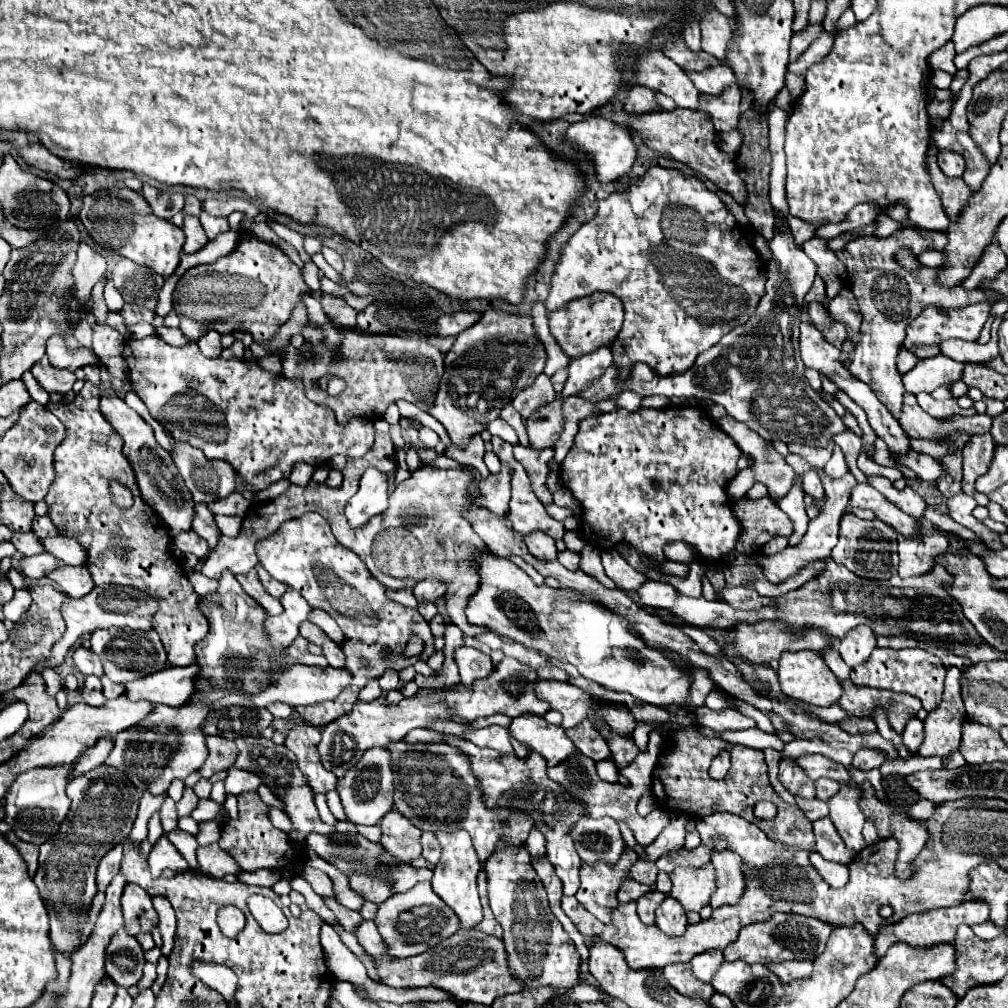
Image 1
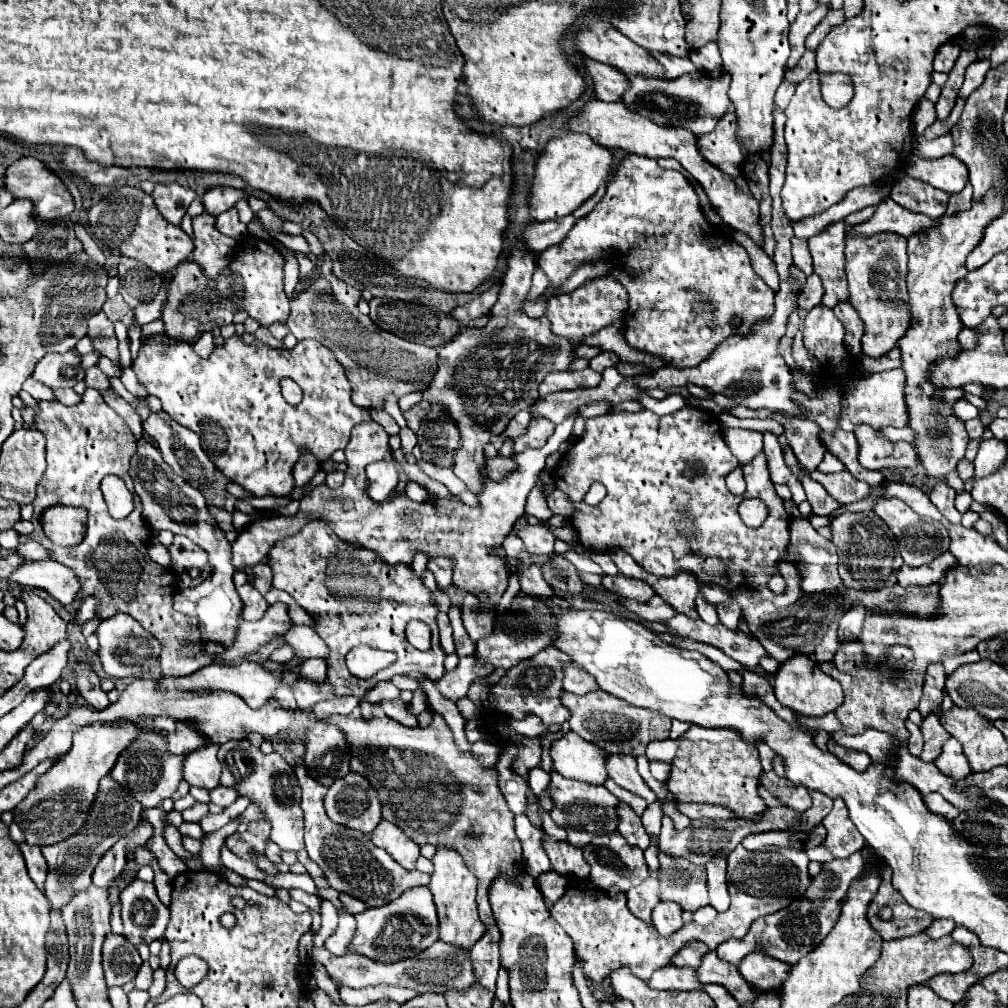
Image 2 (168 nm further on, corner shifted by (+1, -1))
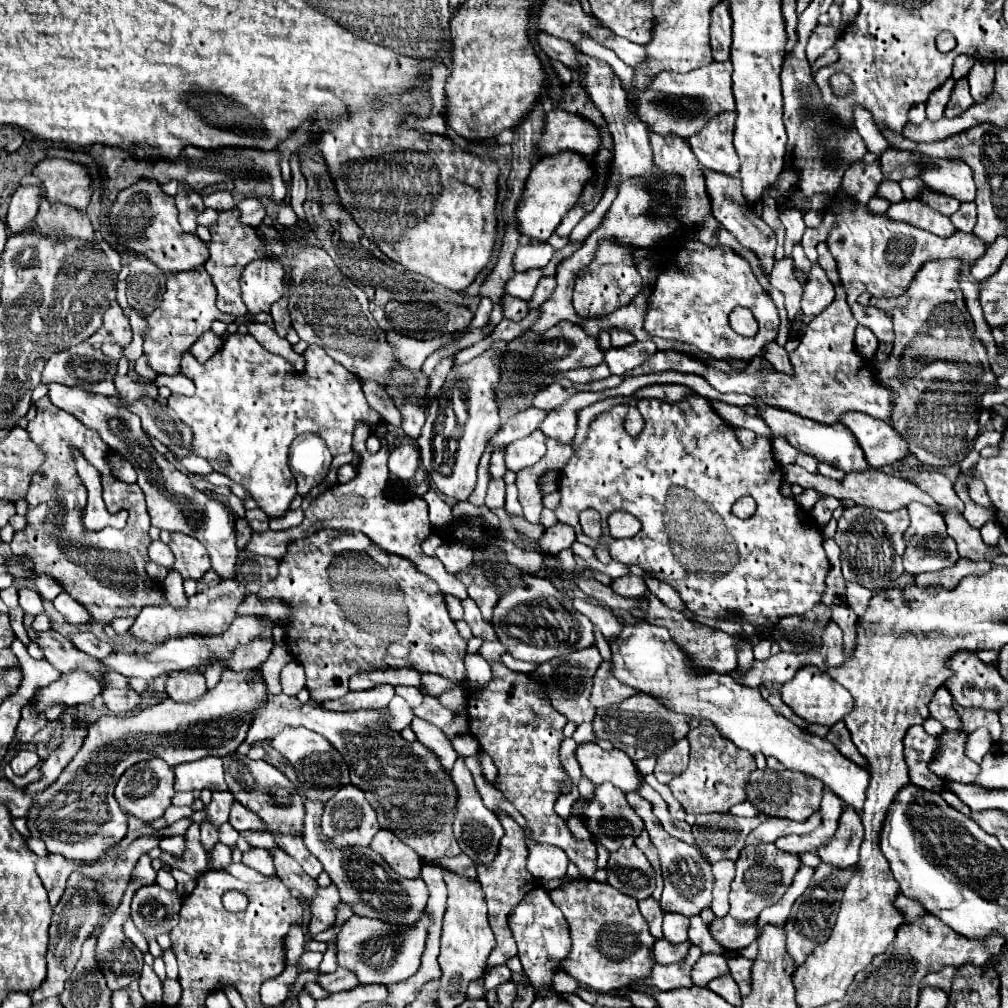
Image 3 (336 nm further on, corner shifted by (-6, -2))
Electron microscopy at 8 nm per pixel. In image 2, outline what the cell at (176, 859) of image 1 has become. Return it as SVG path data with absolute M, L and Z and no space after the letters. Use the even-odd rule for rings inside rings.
M134 879L120 893L124 935L134 943L152 943L162 937L168 923L168 907L156 895L154 883Z

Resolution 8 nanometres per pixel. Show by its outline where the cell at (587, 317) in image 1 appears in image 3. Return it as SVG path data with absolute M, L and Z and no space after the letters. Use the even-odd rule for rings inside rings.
M603 238L597 244L595 258L583 270L579 270L573 290L575 312L583 318L605 316L621 306L627 306L641 292L641 276L633 262L633 248L619 244L615 238Z

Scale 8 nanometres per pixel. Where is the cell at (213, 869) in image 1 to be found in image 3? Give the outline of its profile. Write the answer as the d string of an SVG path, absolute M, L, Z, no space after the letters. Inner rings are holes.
M171 836L171 838L163 838L163 842L159 842L159 848L163 852L169 852L173 856L181 856L185 850L185 840L183 836Z

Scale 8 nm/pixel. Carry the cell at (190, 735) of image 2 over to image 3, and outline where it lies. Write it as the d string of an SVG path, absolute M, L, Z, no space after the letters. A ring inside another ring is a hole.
M261 668L243 672L225 670L213 690L189 704L179 704L169 698L163 704L131 716L101 716L89 726L81 750L61 776L35 798L35 808L27 816L31 836L43 840L49 852L75 860L97 860L107 848L127 836L127 816L115 804L113 790L129 766L157 756L165 756L169 766L205 756L229 756L247 738L255 710L263 700L267 700L267 686ZM249 682L253 682L253 688Z

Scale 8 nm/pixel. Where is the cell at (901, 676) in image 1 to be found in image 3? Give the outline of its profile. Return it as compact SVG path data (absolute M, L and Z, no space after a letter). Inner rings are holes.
M939 688L929 704L929 712L935 720L939 720L947 730L963 730L963 724L961 724L961 718L959 714L955 712L953 708L953 700L951 700L951 694L947 692L947 688Z

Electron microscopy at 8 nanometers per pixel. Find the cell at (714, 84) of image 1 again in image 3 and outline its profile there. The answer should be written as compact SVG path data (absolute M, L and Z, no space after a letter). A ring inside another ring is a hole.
M611 36L609 40L603 42L607 48L615 50L615 54L629 66L635 66L635 64L643 64L645 60L645 48L641 44L635 44L631 40L623 40L619 36Z

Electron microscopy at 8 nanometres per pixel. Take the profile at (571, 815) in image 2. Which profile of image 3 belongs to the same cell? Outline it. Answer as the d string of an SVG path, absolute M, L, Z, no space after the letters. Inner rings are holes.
M601 784L595 790L595 796L591 802L585 800L577 800L573 804L573 810L579 810L585 814L585 824L589 826L589 830L593 832L593 838L597 842L601 842L603 846L607 846L611 852L617 852L619 848L631 848L635 844L635 838L643 832L645 824L643 820L637 816L637 812L627 804L625 800L625 792L615 788L613 784Z

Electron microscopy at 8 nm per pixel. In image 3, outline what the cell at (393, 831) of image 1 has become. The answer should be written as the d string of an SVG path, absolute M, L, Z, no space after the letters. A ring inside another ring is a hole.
M379 830L371 842L371 848L383 856L383 860L403 878L417 878L421 872L421 858L407 848L393 832Z

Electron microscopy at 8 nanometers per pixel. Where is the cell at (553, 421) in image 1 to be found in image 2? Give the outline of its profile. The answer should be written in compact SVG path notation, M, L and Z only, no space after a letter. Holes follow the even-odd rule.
M534 417L530 421L530 425L528 425L528 431L514 441L514 449L512 451L520 453L520 451L524 451L528 447L534 447L534 449L544 447L544 443L552 435L552 431L554 431L554 423L552 421L548 421L544 417Z

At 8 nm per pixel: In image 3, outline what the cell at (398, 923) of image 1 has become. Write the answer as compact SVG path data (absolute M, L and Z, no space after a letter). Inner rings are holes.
M351 916L341 926L341 930L333 940L337 948L337 964L341 968L355 972L359 984L403 982L419 970L421 954L425 950L425 940L427 940L427 926L429 926L429 916L423 916L415 928L395 928L379 920Z

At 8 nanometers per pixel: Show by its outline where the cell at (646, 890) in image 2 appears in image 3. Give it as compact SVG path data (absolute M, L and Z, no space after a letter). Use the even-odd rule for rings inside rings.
M647 898L643 902L639 902L639 908L641 908L641 914L643 918L647 920L649 924L649 930L653 934L653 938L663 938L663 910L659 906L659 902L655 898Z

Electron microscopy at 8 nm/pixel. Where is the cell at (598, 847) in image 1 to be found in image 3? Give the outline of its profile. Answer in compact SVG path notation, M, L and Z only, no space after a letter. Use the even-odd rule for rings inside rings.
M637 846L629 848L629 854L625 852L625 848L613 852L607 870L609 870L607 882L619 892L633 896L635 900L645 900L655 890L653 868Z

